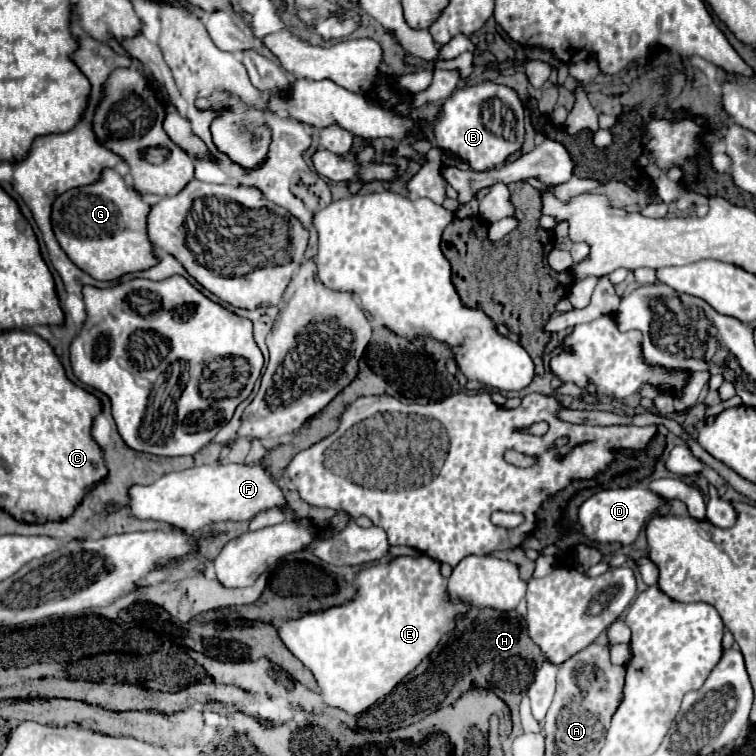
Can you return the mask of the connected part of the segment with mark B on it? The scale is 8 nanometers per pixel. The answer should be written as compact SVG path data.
M486 81L452 93L434 123L434 141L442 151L470 163L474 171L488 171L502 165L522 145L522 127L524 107L518 93L506 85Z

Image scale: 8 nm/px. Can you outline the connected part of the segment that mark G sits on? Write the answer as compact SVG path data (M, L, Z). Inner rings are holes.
M104 169L102 179L98 183L70 189L54 201L52 225L54 225L54 233L56 233L60 247L82 271L90 273L98 281L116 281L126 273L146 271L146 269L158 265L158 261L160 261L160 257L156 255L156 249L146 233L148 213L150 213L150 205L142 199L140 191L126 185L124 177L120 173L116 173L114 169Z

